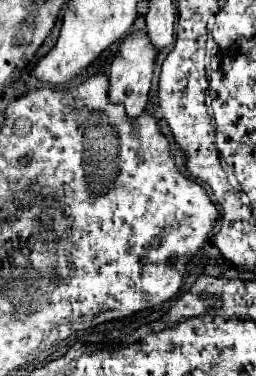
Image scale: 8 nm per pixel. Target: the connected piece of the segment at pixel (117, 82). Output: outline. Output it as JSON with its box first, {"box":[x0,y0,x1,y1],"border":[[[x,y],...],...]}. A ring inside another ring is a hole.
{"box":[109,30,155,118],"border":[[[145,30],[133,32],[123,40],[123,46],[119,54],[115,56],[109,72],[109,102],[123,104],[129,118],[137,118],[143,114],[149,88],[151,88],[151,76],[153,76],[153,62],[155,62],[155,48],[149,44],[149,38],[145,36]]]}

